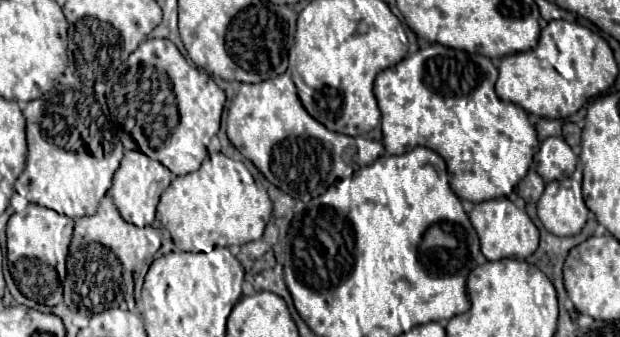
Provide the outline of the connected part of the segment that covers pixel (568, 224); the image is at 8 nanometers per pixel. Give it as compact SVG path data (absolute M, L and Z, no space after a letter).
M572 178L562 182L548 182L538 200L538 218L544 228L556 236L576 236L588 218L582 188Z

